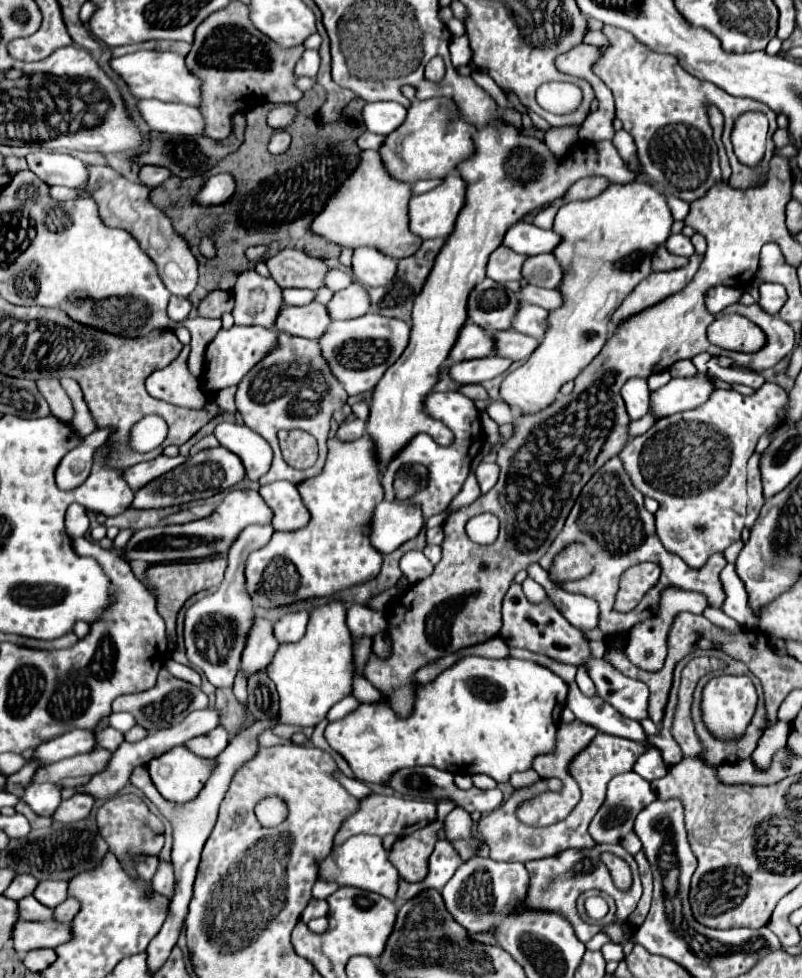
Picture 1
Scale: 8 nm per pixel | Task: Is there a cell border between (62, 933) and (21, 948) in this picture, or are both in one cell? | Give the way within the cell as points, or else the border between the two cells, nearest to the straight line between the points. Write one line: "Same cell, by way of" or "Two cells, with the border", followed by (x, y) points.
Same cell, by way of (41, 940)

